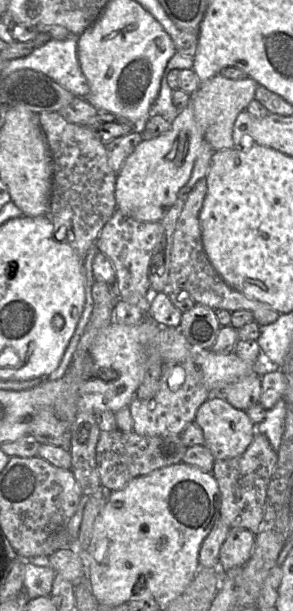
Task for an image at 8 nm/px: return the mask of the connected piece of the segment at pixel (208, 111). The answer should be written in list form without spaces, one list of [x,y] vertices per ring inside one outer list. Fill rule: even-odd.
[[[216,75],[200,84],[200,87],[191,95],[196,122],[202,132],[204,140],[215,150],[230,149],[234,147],[233,127],[239,113],[245,111],[254,99],[259,83],[253,78],[233,80]]]

